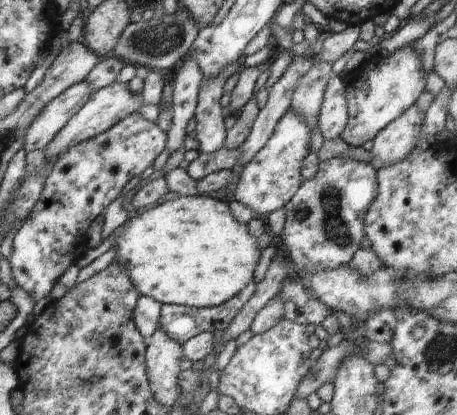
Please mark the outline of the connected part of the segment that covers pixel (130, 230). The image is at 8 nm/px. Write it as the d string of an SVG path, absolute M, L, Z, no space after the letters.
M195 194L191 198L169 196L163 204L147 210L145 214L129 218L123 234L113 244L117 248L113 262L125 268L141 296L153 298L159 304L185 306L195 310L217 308L245 290L249 282L253 282L253 270L261 256L261 248L257 248L255 240L257 238L247 232L245 224L239 224L231 216L229 202L219 202L205 194Z

